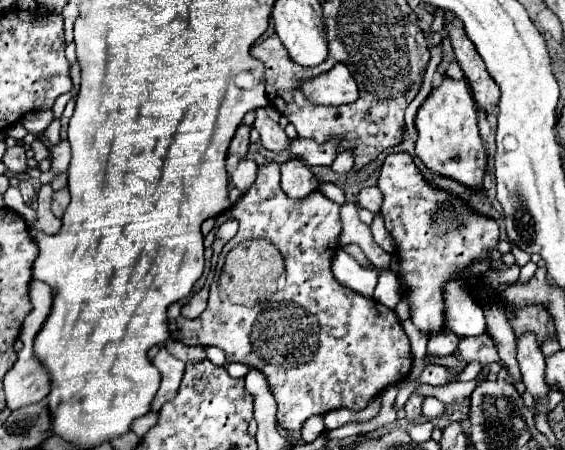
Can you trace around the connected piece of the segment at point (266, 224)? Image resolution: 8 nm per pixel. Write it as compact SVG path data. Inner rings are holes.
M269 162L259 166L257 180L245 192L245 196L233 208L229 208L227 214L239 222L239 232L223 247L219 255L216 278L209 290L207 310L199 318L187 320L181 316L179 308L169 308L169 332L173 340L179 340L189 346L219 346L227 354L227 362L241 362L245 366L253 366L265 372L279 404L277 422L287 432L301 432L307 418L311 418L313 414L329 412L339 406L361 410L385 386L405 380L413 358L409 338L403 332L395 312L373 298L363 298L341 286L331 272L331 262L335 258L335 252L339 250L341 234L339 204L325 198L319 190L311 192L301 200L289 198L279 186L279 164ZM253 238L265 238L279 248L283 258L283 270L259 274L259 280L249 278L249 286L245 278L227 280L225 272L221 272L221 268L227 268L223 266L227 252L235 244L243 244L243 240Z

